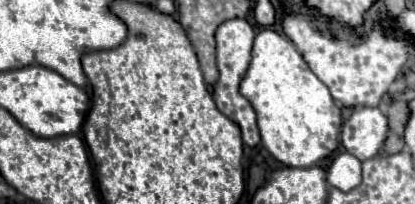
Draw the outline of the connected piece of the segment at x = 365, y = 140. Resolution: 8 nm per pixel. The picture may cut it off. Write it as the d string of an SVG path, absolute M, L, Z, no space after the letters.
M358 106L342 126L342 146L358 160L374 158L388 136L388 116L380 108Z

